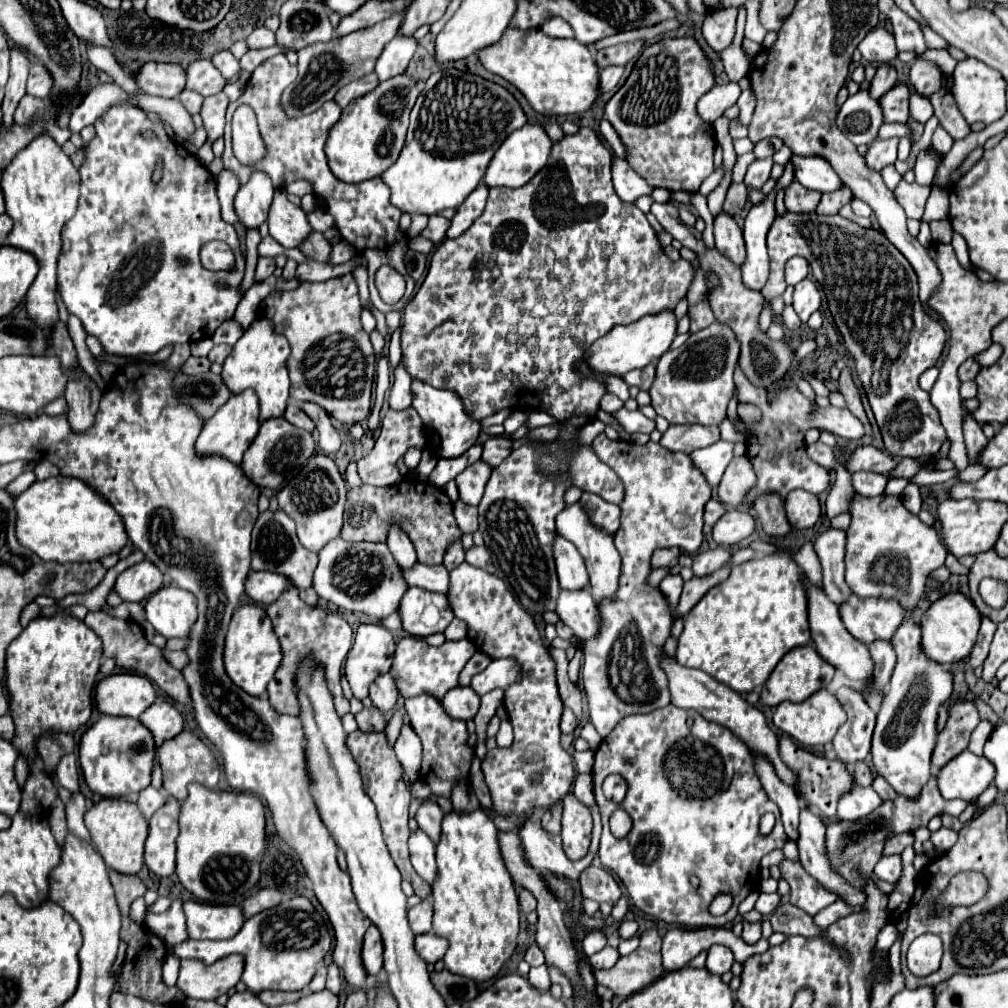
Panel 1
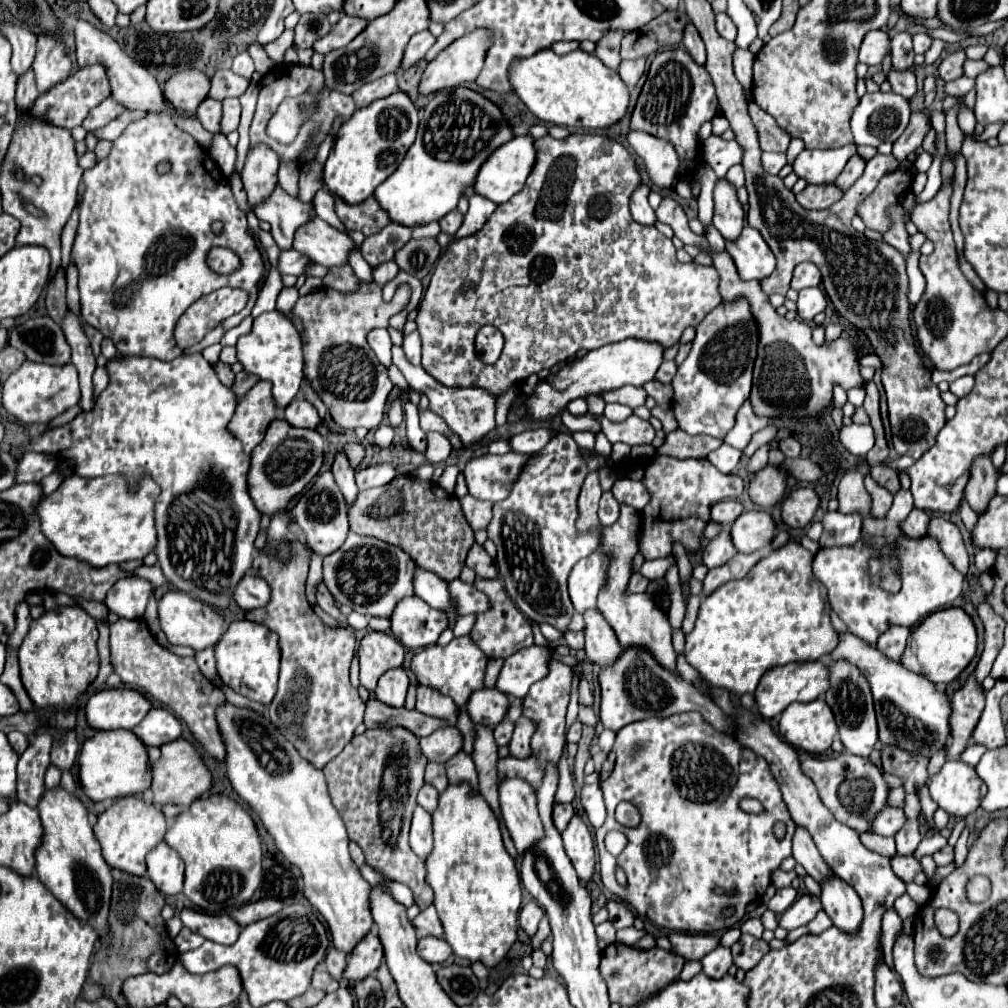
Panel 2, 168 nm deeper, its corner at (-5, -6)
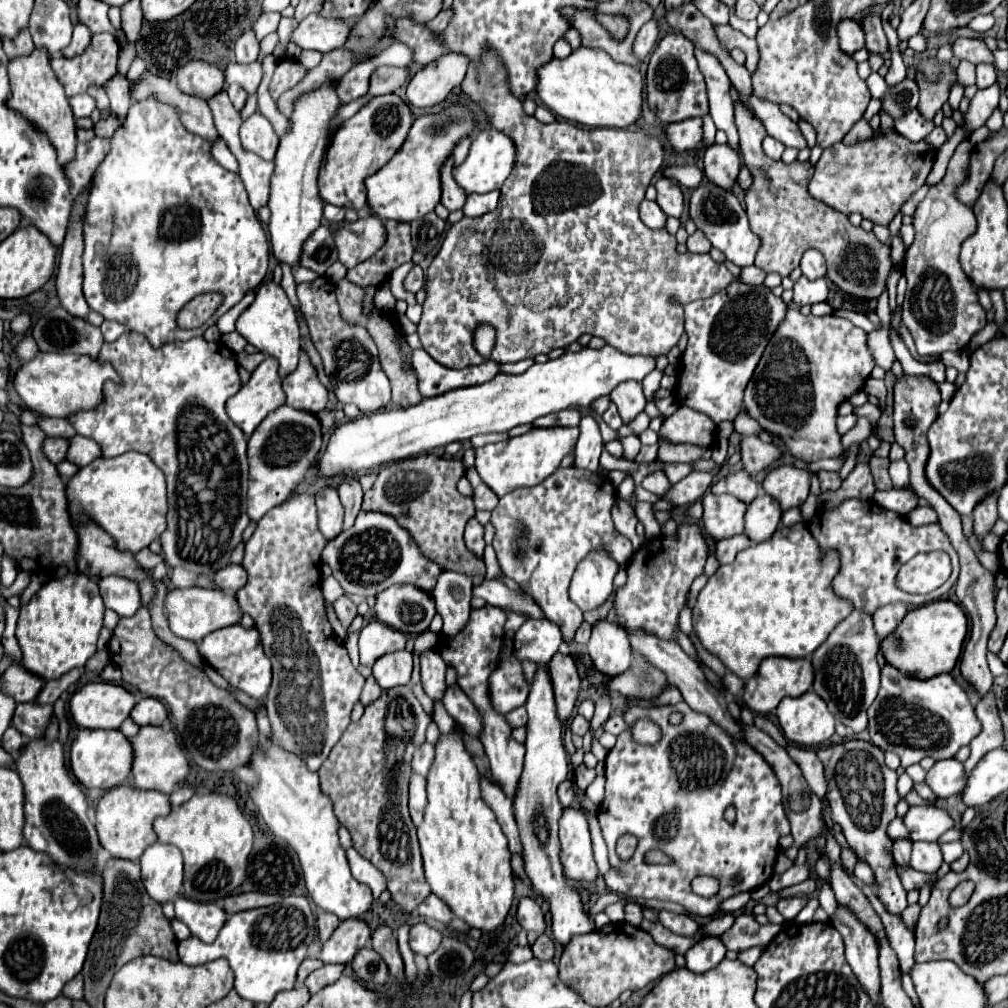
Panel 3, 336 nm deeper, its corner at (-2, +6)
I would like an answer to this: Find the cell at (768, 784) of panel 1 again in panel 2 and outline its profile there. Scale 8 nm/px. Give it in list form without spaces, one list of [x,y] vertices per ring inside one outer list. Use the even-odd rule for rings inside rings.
[[[796,827],[794,837],[792,837],[792,857],[816,881],[822,881],[826,875],[832,873],[830,867],[826,865],[826,861],[822,859],[822,855],[818,853],[818,849],[816,849],[810,833],[806,833],[806,829],[798,829]]]

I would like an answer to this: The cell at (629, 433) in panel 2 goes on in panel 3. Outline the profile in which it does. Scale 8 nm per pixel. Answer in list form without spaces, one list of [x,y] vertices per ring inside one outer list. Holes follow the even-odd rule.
[[[643,411],[643,413],[639,413],[639,415],[631,421],[629,427],[631,427],[631,431],[633,431],[635,435],[639,435],[639,433],[643,433],[643,431],[649,427],[649,421],[651,421],[651,417]]]

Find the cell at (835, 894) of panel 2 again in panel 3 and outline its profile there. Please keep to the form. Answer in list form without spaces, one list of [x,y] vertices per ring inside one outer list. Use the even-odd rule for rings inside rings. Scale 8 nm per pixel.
[[[839,907],[837,917],[833,917],[831,923],[845,939],[847,963],[851,965],[863,991],[869,995],[871,1005],[881,1005],[881,1001],[879,1001],[879,963],[877,963],[875,939],[853,917],[853,913],[843,907]]]

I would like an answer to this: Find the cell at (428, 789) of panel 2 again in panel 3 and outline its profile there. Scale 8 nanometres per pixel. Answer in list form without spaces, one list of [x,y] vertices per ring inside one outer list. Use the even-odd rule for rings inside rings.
[[[425,741],[415,753],[413,753],[413,761],[411,761],[411,767],[415,773],[421,773],[421,775],[427,775],[429,769],[431,769],[431,763],[433,763],[433,745],[429,741]]]

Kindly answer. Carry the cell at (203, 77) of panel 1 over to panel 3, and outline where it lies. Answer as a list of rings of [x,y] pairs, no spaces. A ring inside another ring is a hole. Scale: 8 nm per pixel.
[[[255,61],[251,65],[239,65],[239,63],[233,63],[225,69],[225,81],[227,83],[239,83],[247,93],[255,93],[259,83],[263,79],[263,67],[261,67],[261,61]]]

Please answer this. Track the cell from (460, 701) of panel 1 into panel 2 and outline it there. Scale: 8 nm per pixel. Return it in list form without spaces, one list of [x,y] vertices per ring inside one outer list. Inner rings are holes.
[[[478,689],[466,703],[468,717],[478,725],[498,725],[508,709],[508,697],[496,689]]]

